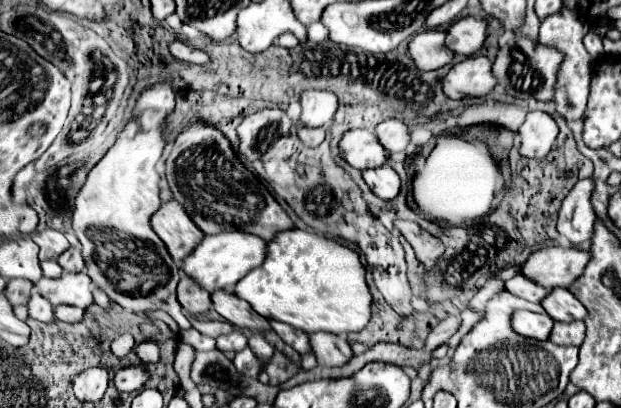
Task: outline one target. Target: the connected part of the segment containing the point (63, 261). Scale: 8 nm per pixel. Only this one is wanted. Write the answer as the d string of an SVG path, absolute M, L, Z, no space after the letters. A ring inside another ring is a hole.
M76 237L76 248L75 247L69 247L67 251L63 251L61 255L59 255L59 263L58 263L58 257L53 257L53 259L45 259L45 261L55 261L57 265L59 265L59 275L57 277L47 277L45 275L45 261L40 260L40 266L43 270L43 276L41 279L59 279L63 273L81 273L79 271L83 271L85 269L86 262L82 255L82 245L79 242L79 240ZM62 269L65 269L65 271ZM71 271L71 272L67 272Z

